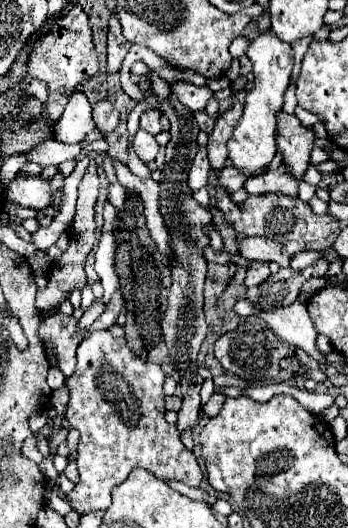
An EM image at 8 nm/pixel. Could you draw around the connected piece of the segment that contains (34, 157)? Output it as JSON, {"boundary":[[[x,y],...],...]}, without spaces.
{"boundary":[[[47,138],[41,144],[37,144],[35,148],[31,148],[25,156],[31,162],[37,162],[41,168],[47,168],[47,166],[59,166],[65,160],[75,160],[86,146],[84,142],[71,146],[71,144],[63,144],[55,138]]]}

